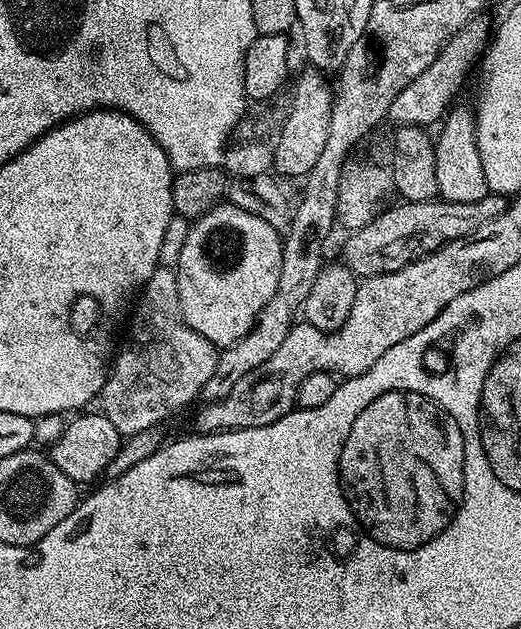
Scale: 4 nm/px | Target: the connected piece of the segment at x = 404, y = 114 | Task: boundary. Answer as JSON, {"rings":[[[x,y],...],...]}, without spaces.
{"rings":[[[475,16],[469,19],[442,47],[437,58],[427,67],[426,71],[423,71],[412,83],[402,88],[402,91],[398,92],[397,97],[390,104],[387,114],[387,120],[394,122],[395,126],[402,125],[418,125],[421,127],[429,127],[428,125],[434,123],[437,124],[447,114],[448,110],[453,106],[456,95],[459,93],[460,88],[464,85],[464,80],[468,77],[468,72],[472,68],[477,68],[478,62],[483,58],[486,52],[486,46],[490,41],[490,25],[483,21],[483,16]]]}

